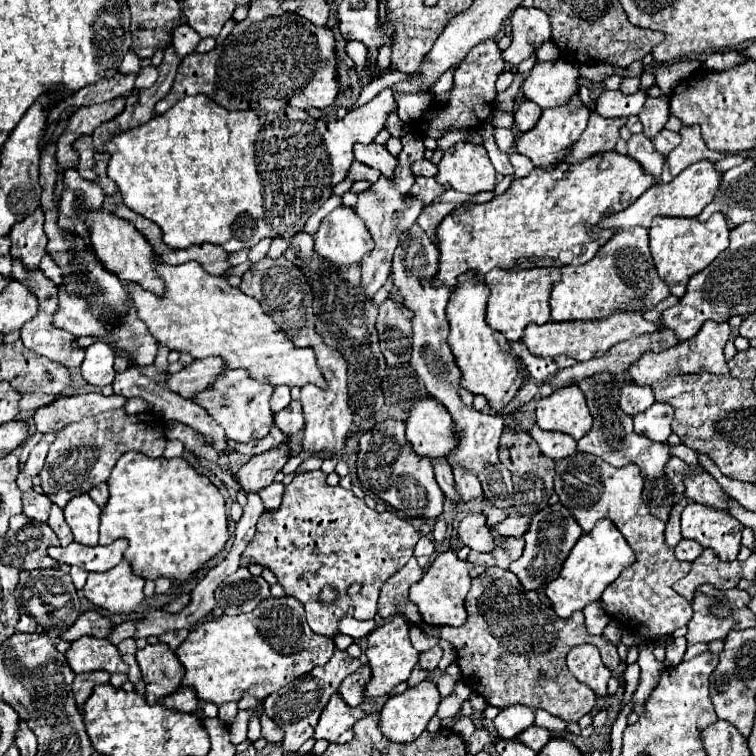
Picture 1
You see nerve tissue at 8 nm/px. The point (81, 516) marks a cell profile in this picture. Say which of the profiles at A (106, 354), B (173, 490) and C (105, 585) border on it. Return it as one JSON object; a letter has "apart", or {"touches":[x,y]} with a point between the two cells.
{"A":"apart","B":{"touches":[99,525]},"C":"apart"}

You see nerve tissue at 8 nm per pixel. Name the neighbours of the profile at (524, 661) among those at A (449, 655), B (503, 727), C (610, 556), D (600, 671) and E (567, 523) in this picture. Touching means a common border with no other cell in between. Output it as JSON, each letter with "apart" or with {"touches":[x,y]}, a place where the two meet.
{"A":{"touches":[452,645]},"B":{"touches":[516,704]},"C":{"touches":[561,616]},"D":{"touches":[575,676]},"E":{"touches":[519,580]}}

